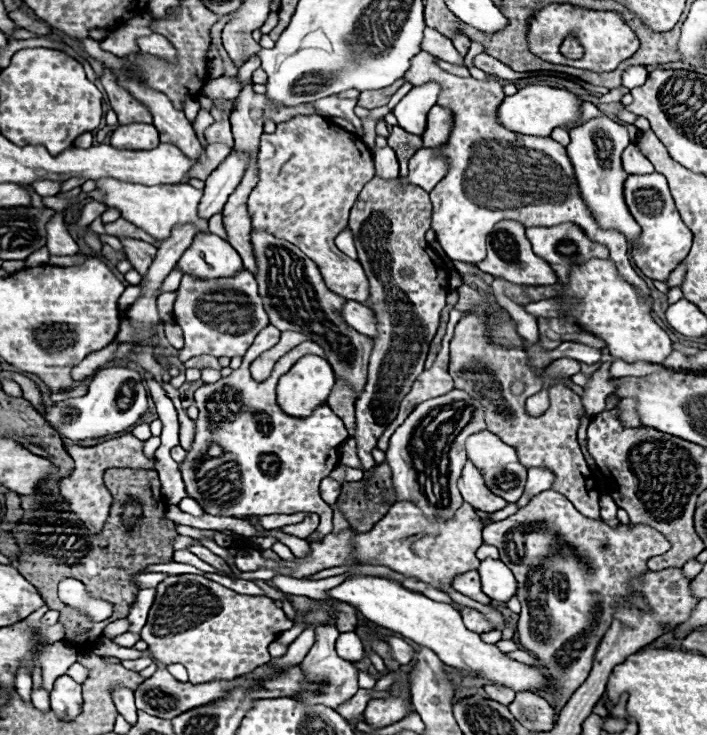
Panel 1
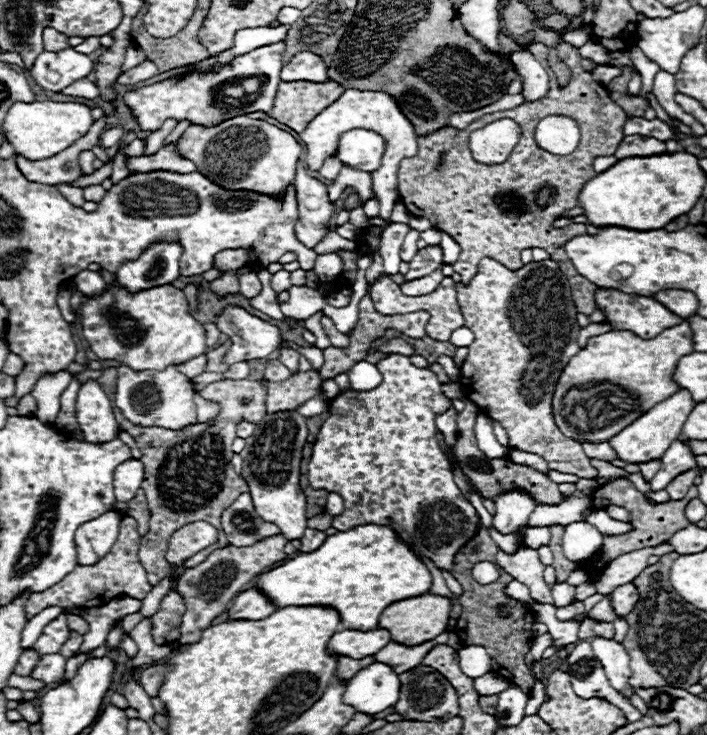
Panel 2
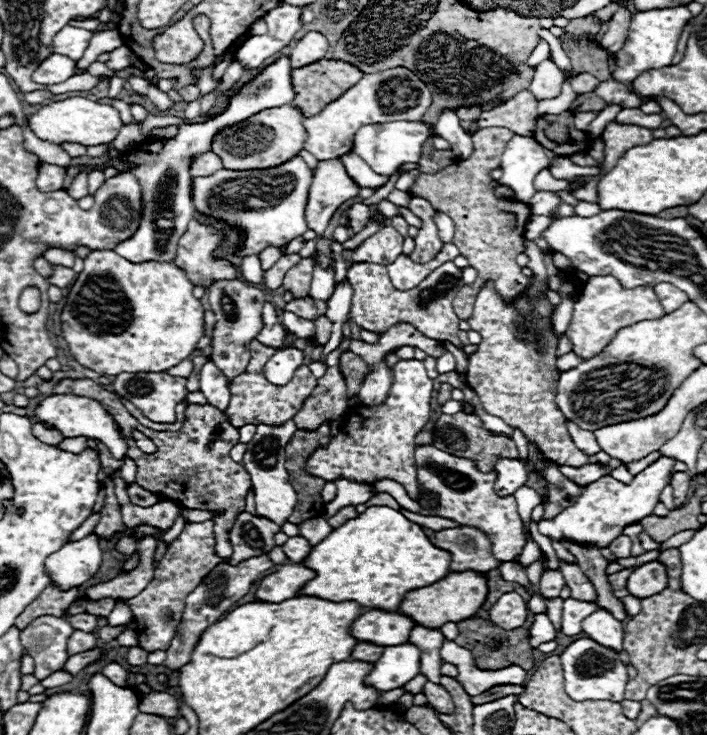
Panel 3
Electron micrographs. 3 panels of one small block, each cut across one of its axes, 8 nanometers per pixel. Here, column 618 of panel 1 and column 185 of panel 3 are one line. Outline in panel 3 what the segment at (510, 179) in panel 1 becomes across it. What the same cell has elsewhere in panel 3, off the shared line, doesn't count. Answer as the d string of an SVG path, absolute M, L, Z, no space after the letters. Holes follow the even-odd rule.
M192 220L180 238L174 262L184 268L194 286L208 288L216 280L232 280L238 276L236 268L228 260L214 254L224 236L222 232L224 230L216 230L214 226Z

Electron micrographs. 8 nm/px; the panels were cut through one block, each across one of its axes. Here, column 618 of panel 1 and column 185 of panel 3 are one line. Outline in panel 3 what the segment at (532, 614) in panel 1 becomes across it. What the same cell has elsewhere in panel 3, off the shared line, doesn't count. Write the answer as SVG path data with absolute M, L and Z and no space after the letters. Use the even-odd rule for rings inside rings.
M212 520L186 524L182 534L168 546L168 552L156 566L154 580L144 588L144 592L126 600L134 612L138 644L146 652L168 650L168 646L176 634L176 626L180 624L182 614L184 614L184 598L196 588L196 584L202 582L202 578L218 562L222 562L222 558L214 556L214 544L216 544L216 540L214 540Z

